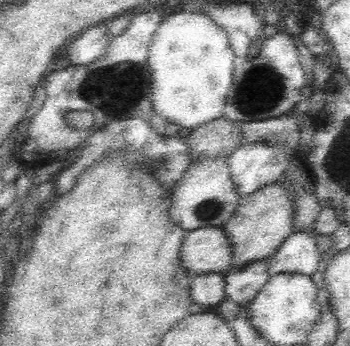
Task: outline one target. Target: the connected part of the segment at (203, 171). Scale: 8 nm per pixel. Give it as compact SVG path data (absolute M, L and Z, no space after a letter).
M227 157L193 161L169 193L171 221L185 231L193 231L202 227L222 227L224 222L233 216L240 199L235 183L231 179Z

